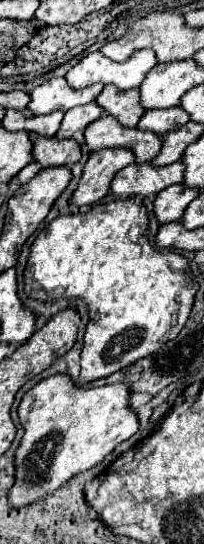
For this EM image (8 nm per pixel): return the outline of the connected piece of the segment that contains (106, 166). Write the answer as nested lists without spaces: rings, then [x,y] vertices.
[[[104,148],[98,152],[92,152],[80,184],[70,200],[72,206],[90,206],[96,204],[98,200],[102,200],[108,192],[110,192],[110,182],[114,178],[114,174],[122,168],[126,168],[128,164],[132,164],[136,160],[134,152],[130,148]]]

